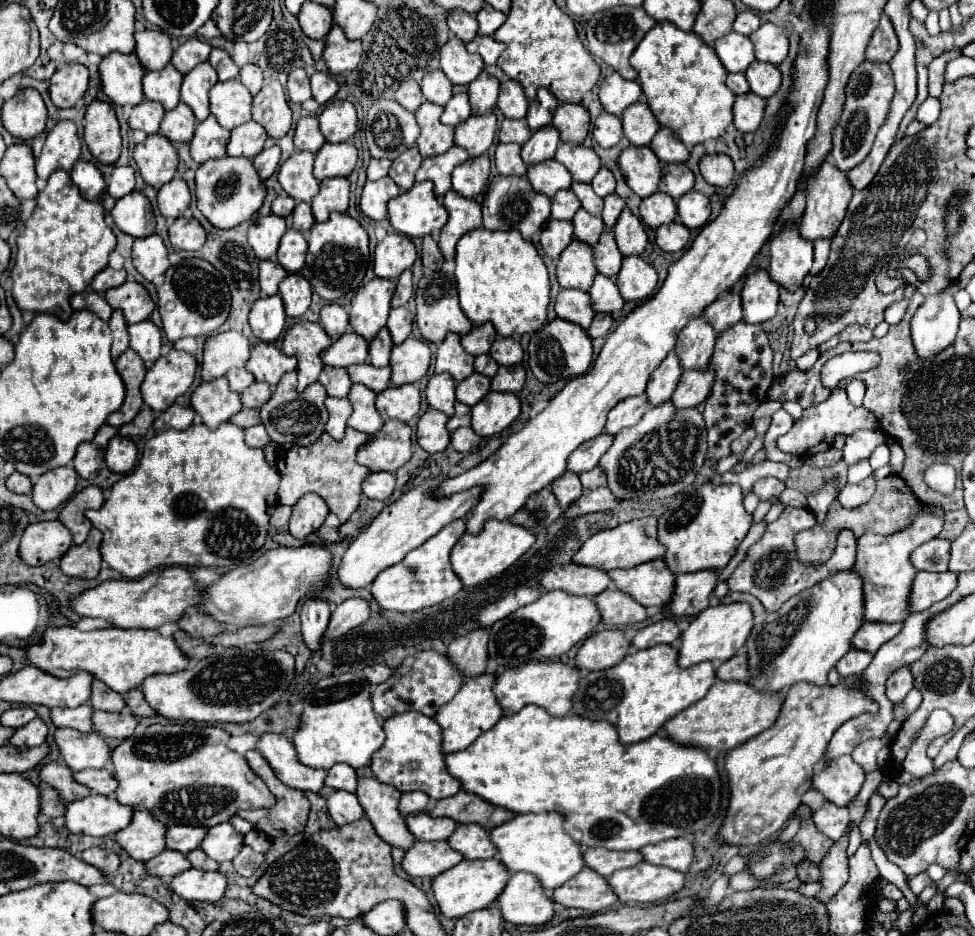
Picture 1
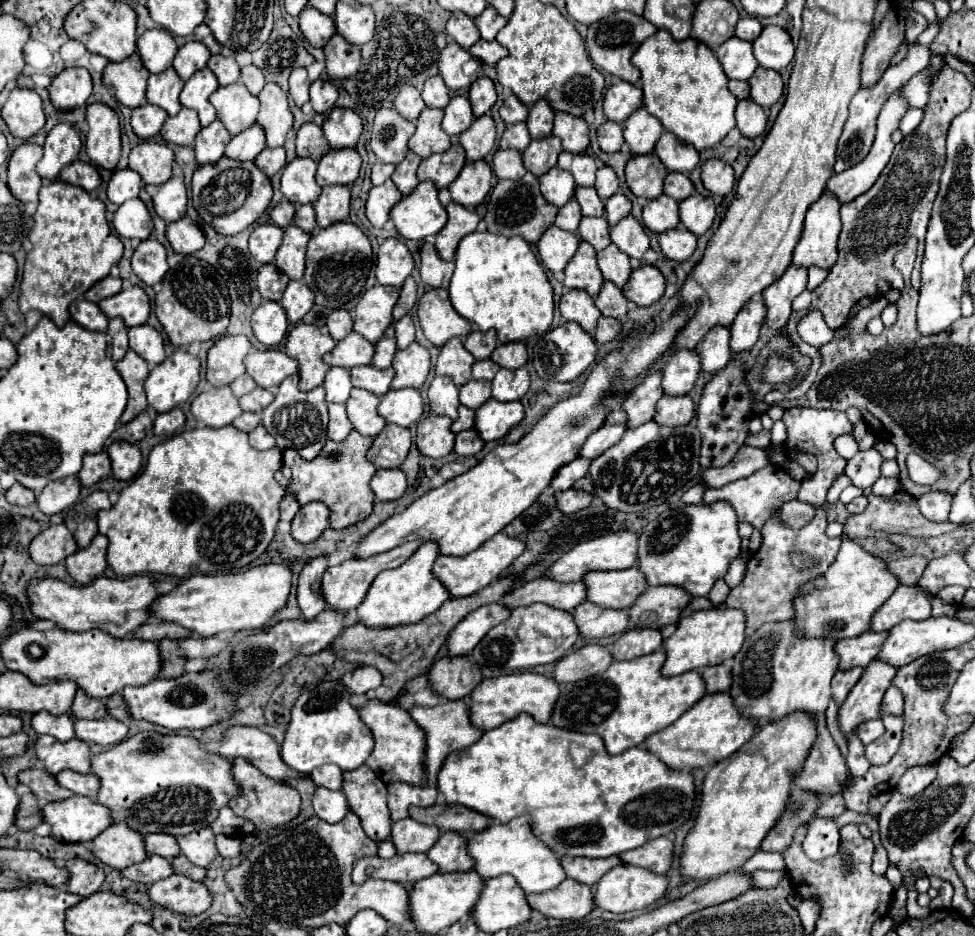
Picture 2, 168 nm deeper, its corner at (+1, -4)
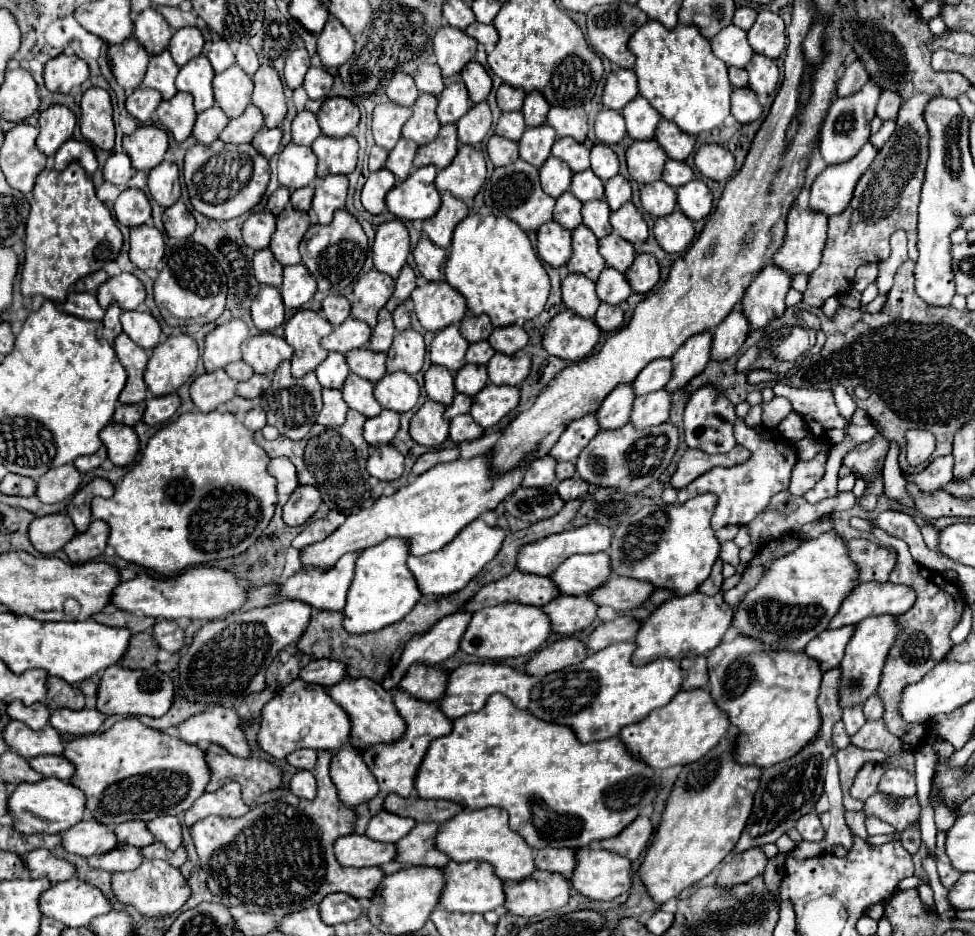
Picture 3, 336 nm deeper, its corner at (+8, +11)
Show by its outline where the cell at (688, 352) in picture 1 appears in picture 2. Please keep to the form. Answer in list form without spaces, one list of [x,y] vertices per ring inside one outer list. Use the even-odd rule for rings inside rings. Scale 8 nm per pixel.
[[[678,348],[662,370],[664,394],[688,394],[700,376],[700,356],[694,348]]]

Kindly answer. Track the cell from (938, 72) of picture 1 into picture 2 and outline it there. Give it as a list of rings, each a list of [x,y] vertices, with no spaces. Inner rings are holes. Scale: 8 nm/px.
[[[924,68],[922,72],[914,74],[908,84],[904,86],[904,94],[910,100],[910,108],[924,108],[928,102],[928,84],[932,84],[932,70]]]

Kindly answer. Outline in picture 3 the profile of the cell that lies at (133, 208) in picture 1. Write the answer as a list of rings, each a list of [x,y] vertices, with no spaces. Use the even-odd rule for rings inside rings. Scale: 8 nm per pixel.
[[[125,189],[113,209],[117,221],[127,227],[139,227],[151,219],[151,205],[141,189]]]

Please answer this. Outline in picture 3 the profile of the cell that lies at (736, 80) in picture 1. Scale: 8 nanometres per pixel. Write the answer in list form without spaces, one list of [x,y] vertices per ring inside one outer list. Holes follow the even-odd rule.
[[[729,67],[729,79],[733,83],[733,87],[745,87],[747,81],[747,71],[739,69],[739,67]]]

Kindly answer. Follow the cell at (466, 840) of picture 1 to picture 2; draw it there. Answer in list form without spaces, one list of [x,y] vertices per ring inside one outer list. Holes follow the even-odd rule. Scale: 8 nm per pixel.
[[[444,832],[428,850],[428,858],[438,864],[440,872],[468,872],[472,870],[472,860],[468,860],[468,852],[464,852],[466,842],[468,838],[460,832]]]

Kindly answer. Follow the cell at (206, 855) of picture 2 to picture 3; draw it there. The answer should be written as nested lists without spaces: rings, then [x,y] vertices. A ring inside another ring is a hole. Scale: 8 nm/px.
[[[161,815],[147,823],[149,833],[153,833],[155,841],[163,843],[167,849],[175,851],[181,845],[181,825],[173,815]]]

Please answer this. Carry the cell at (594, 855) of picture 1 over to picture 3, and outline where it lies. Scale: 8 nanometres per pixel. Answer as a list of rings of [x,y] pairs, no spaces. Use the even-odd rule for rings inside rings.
[[[539,849],[535,853],[535,869],[561,873],[565,877],[571,875],[575,867],[575,851],[573,849]]]

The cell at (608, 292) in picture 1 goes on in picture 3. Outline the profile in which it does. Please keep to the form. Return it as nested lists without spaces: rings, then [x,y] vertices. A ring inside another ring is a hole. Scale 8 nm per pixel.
[[[607,267],[601,273],[601,277],[597,279],[597,295],[603,303],[619,305],[619,303],[627,301],[627,297],[631,295],[631,287],[629,287],[627,279],[623,277],[623,273]]]

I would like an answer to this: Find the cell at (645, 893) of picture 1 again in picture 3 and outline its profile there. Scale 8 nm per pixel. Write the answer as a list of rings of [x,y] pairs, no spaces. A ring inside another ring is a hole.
[[[577,849],[571,887],[589,899],[611,901],[631,887],[631,861],[605,849]]]

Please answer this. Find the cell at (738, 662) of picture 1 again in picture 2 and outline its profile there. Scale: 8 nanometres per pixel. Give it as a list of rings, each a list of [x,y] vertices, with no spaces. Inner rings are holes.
[[[720,664],[716,668],[702,668],[702,678],[706,680],[708,694],[712,692],[728,692],[732,686],[732,670],[726,664]]]

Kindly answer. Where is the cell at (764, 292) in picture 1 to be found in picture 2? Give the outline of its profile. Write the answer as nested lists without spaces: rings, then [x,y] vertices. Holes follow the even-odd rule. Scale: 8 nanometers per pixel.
[[[748,300],[748,304],[738,312],[736,320],[730,326],[732,330],[730,348],[734,354],[750,350],[756,344],[764,316],[766,316],[764,300]]]

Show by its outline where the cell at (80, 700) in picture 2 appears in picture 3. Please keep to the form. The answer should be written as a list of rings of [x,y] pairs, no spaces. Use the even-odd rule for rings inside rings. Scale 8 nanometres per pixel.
[[[49,677],[49,685],[47,685],[47,707],[53,709],[83,709],[85,707],[85,699],[79,693],[79,689],[71,687],[69,683],[65,683],[59,677]]]

